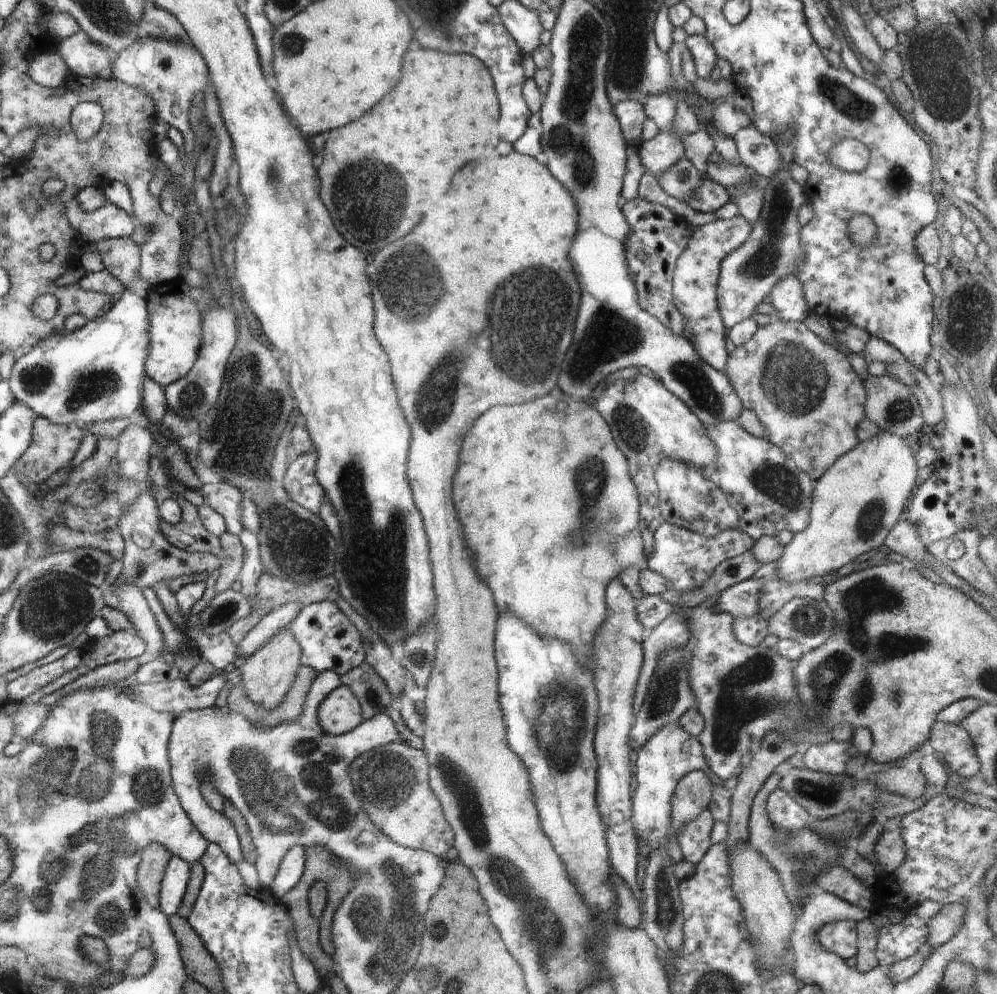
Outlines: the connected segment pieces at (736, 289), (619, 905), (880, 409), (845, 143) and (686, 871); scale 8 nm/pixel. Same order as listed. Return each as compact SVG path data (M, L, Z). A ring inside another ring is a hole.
M784 129L773 136L778 152L782 157L782 166L766 180L754 174L745 182L746 189L764 189L763 205L758 220L751 226L748 238L736 250L726 255L720 263L717 280L717 300L720 310L742 306L742 321L756 314L758 304L768 298L772 287L785 276L797 274L798 259L801 257L801 230L797 219L798 209L805 207L804 187L800 186L790 175L790 164L795 159L793 139L795 132Z
M618 873L611 874L611 883L617 892L615 921L624 928L633 929L638 927L642 920L643 907L636 900L630 887L618 876Z
M886 374L881 376L868 375L863 381L867 395L865 403L865 418L874 422L879 431L901 438L919 431L926 431L923 423L922 410L916 396L910 392L906 383Z
M846 139L838 142L829 152L832 166L844 172L862 172L868 166L870 151L859 140Z
M706 809L700 813L692 822L689 822L679 834L679 842L683 862L675 864L674 874L678 880L684 880L694 872L696 864L710 850L713 845L711 841L711 830L713 829L713 814Z

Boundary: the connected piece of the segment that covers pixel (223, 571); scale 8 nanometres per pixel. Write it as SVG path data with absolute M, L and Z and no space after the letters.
M228 530L221 534L220 540L223 548L222 564L215 587L219 592L223 592L231 589L232 583L239 578L245 552L240 537Z

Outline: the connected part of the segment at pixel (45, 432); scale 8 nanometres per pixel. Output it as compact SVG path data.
M36 417L33 422L29 447L14 462L10 472L22 474L28 483L40 485L52 474L56 474L60 468L69 469L70 460L74 458L84 435L85 432L80 425L59 425L50 422L47 418Z

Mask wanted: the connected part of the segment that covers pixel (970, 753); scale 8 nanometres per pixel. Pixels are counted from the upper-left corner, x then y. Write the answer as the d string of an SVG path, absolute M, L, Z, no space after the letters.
M937 720L932 726L929 740L935 753L942 756L944 764L959 776L966 778L978 775L981 767L981 765L978 764L978 756L976 756L970 738L968 732L965 732L961 725L949 724L948 722Z

